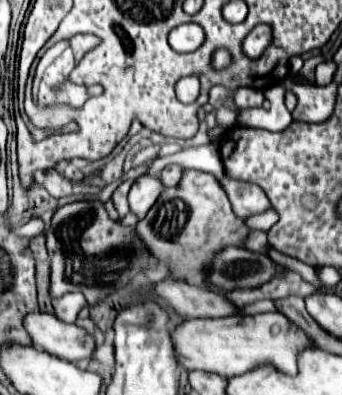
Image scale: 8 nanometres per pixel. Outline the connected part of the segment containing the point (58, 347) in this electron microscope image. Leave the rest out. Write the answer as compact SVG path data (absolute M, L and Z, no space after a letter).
M40 310L24 318L24 328L28 328L32 344L36 348L42 348L68 362L92 358L96 348L94 338L84 328L66 324L54 314L46 314Z

